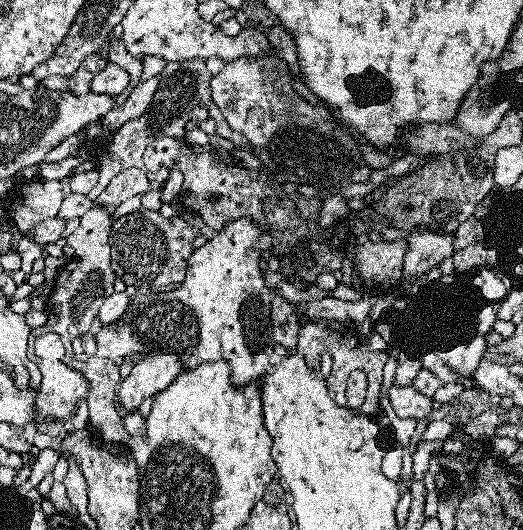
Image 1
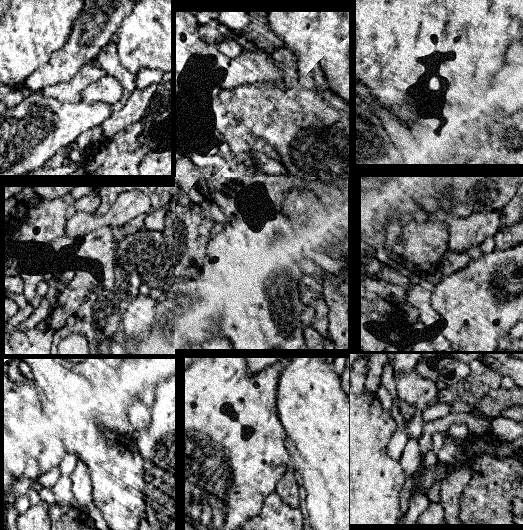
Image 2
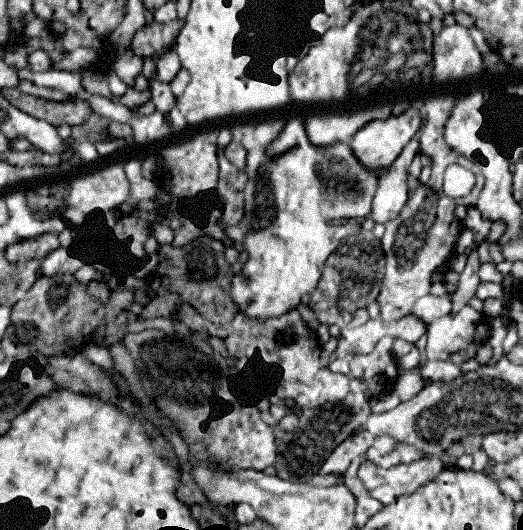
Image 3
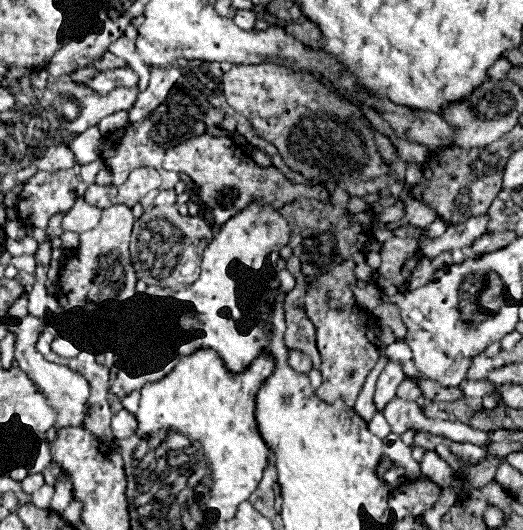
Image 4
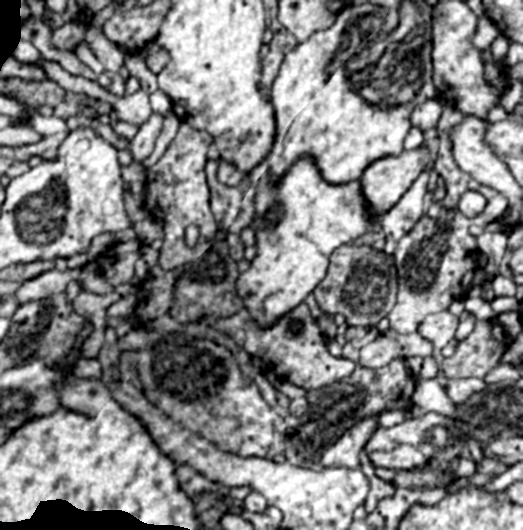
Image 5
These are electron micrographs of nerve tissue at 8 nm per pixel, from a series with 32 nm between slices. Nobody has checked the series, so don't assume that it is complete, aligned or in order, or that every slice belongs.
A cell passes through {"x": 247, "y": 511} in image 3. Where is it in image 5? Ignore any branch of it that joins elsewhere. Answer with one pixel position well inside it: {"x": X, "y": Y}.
{"x": 254, "y": 502}

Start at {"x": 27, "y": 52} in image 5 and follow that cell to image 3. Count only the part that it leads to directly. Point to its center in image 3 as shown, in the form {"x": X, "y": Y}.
{"x": 37, "y": 60}

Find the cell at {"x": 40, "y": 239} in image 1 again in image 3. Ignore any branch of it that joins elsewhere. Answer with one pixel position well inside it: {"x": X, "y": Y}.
{"x": 427, "y": 308}

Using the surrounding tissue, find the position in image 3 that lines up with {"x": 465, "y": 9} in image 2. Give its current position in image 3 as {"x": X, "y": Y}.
{"x": 40, "y": 477}

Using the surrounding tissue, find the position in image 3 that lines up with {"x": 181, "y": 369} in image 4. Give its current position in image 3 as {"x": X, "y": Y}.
{"x": 346, "y": 132}

